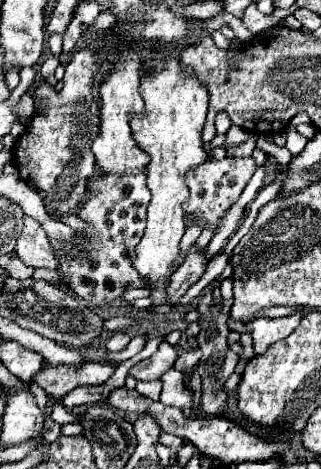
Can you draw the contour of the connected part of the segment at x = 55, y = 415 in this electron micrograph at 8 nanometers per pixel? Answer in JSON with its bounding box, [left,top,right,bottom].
[51,402,79,425]

